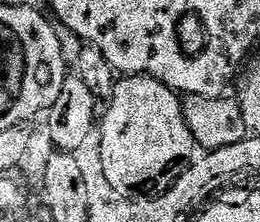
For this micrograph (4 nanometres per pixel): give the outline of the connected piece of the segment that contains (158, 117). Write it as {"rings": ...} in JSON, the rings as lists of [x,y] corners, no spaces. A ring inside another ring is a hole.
{"rings":[[[128,75],[117,80],[116,92],[108,107],[108,118],[104,122],[101,120],[98,125],[101,149],[98,169],[104,172],[105,179],[116,189],[144,191],[147,185],[153,185],[156,191],[171,189],[173,183],[190,168],[198,153],[196,140],[186,123],[184,106],[176,90],[147,75]]]}

